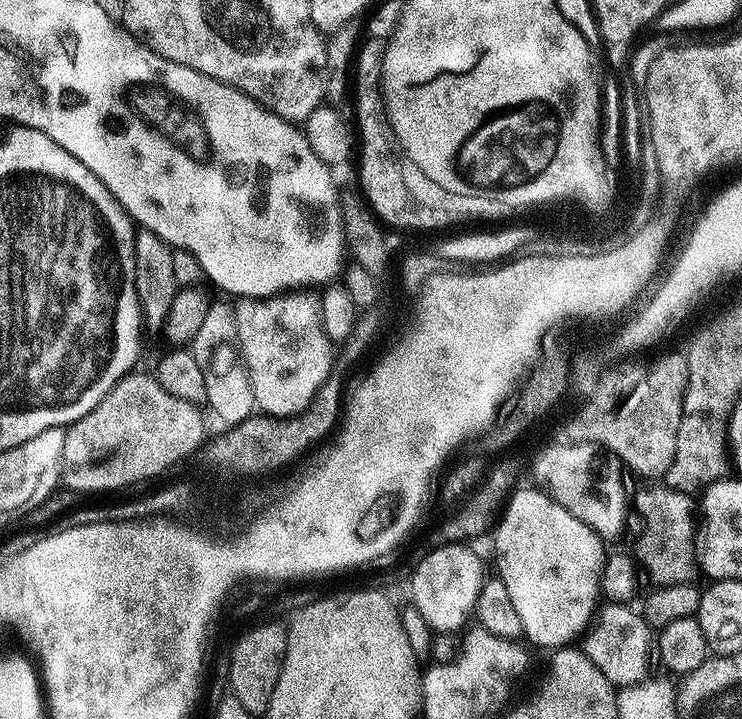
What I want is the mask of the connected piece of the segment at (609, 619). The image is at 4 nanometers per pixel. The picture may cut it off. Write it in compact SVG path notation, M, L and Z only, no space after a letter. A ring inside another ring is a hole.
M605 603L597 613L594 623L589 627L582 638L582 651L591 660L596 668L606 675L607 680L617 688L633 687L649 675L648 662L652 655L652 640L649 636L647 621L636 611L630 610L629 605Z

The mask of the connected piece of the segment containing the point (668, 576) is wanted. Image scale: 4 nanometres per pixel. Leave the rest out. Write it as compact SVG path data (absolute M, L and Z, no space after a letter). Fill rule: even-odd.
M652 482L649 488L640 488L634 494L634 512L640 515L640 520L644 525L640 528L640 533L636 536L635 559L639 567L653 581L655 587L678 586L679 584L691 584L698 576L698 565L696 563L696 538L698 535L698 524L694 519L694 500L687 492L679 492L668 487L663 482Z

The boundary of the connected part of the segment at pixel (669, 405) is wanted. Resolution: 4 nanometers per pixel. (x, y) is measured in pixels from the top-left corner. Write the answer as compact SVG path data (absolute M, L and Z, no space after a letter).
M683 351L668 352L663 356L657 355L656 368L652 368L652 376L632 392L632 400L616 412L616 416L608 416L608 420L592 420L592 424L584 424L580 432L588 436L588 444L595 444L597 449L611 454L625 469L637 472L648 478L663 478L666 470L670 470L670 462L674 462L674 449L678 447L678 422L682 422L682 406L684 405L684 391L688 381L688 357Z

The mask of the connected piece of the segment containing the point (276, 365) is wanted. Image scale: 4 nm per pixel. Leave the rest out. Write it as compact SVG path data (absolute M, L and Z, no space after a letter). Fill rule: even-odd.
M304 294L244 298L235 305L240 352L254 390L256 408L265 416L297 416L310 406L334 365L334 350L324 333L320 306Z

